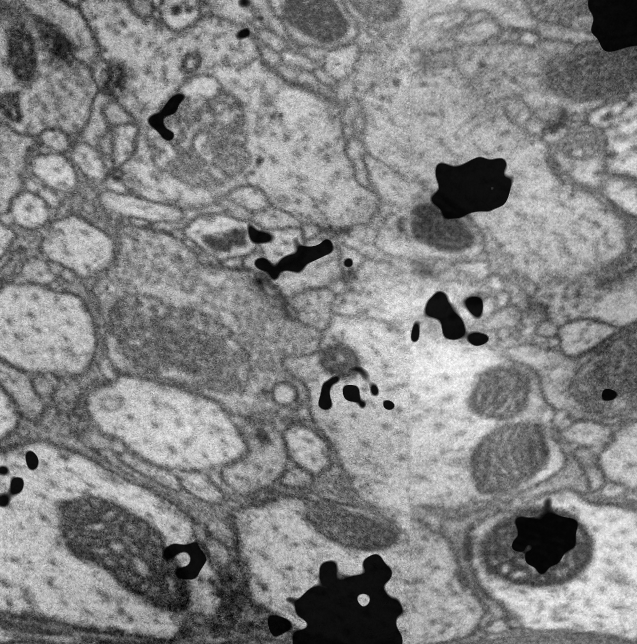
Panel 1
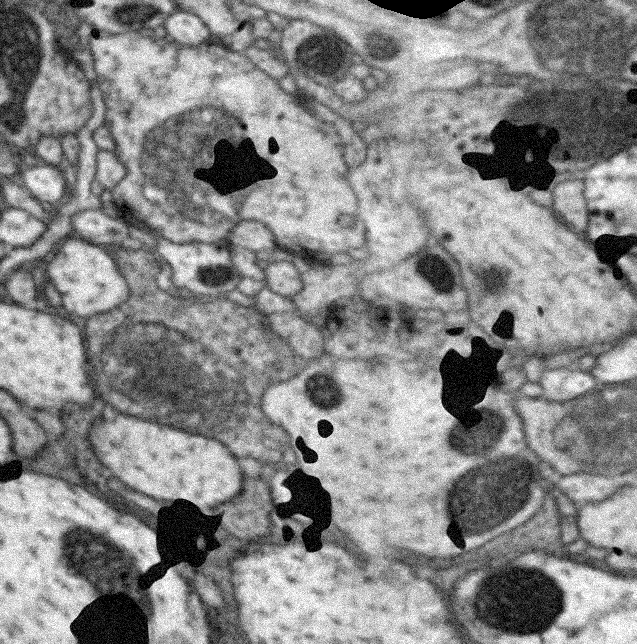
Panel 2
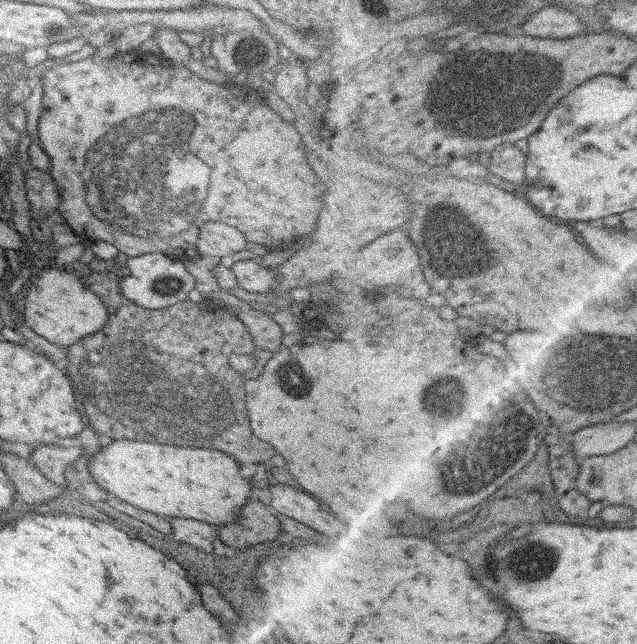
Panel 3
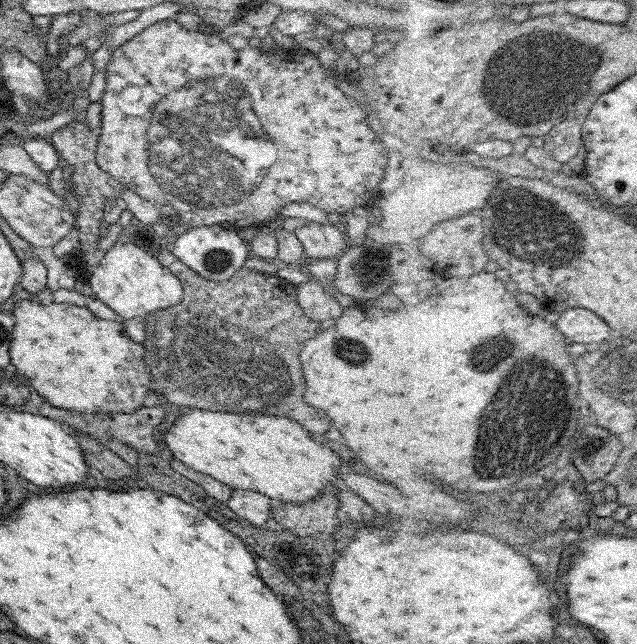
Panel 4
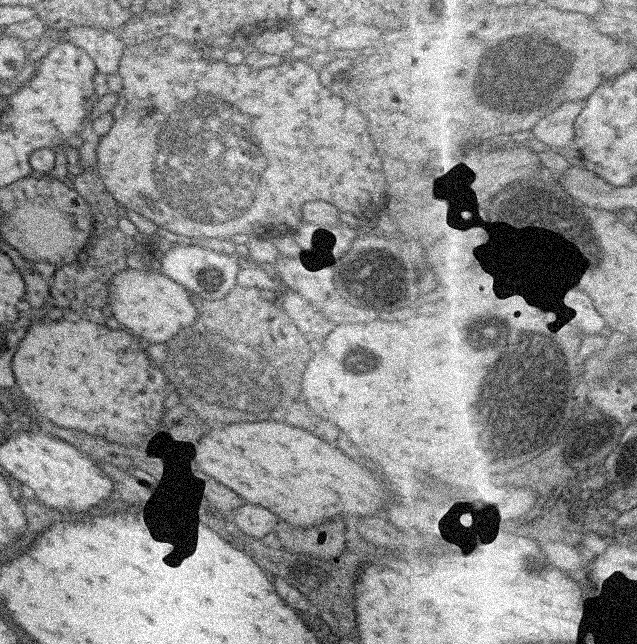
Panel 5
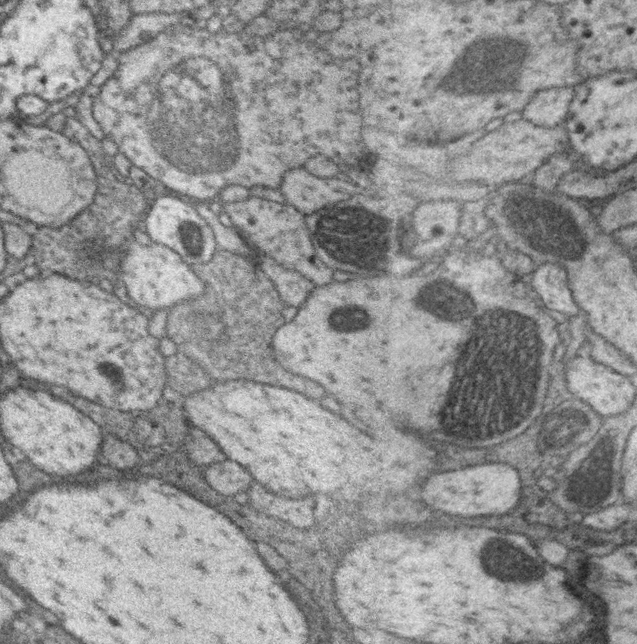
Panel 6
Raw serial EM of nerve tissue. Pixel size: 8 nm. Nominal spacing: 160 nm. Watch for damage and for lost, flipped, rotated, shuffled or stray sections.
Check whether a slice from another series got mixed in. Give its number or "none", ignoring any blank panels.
none

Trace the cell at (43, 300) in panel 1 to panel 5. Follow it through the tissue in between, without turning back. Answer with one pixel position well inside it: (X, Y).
(90, 379)

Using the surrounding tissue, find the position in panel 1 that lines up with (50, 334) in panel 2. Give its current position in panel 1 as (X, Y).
(67, 316)

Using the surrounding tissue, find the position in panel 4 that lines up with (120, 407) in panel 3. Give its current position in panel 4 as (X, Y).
(171, 370)

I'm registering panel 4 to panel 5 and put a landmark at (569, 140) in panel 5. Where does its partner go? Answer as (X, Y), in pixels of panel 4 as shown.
(570, 150)

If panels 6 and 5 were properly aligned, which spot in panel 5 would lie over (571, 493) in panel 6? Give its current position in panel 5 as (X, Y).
(598, 503)

